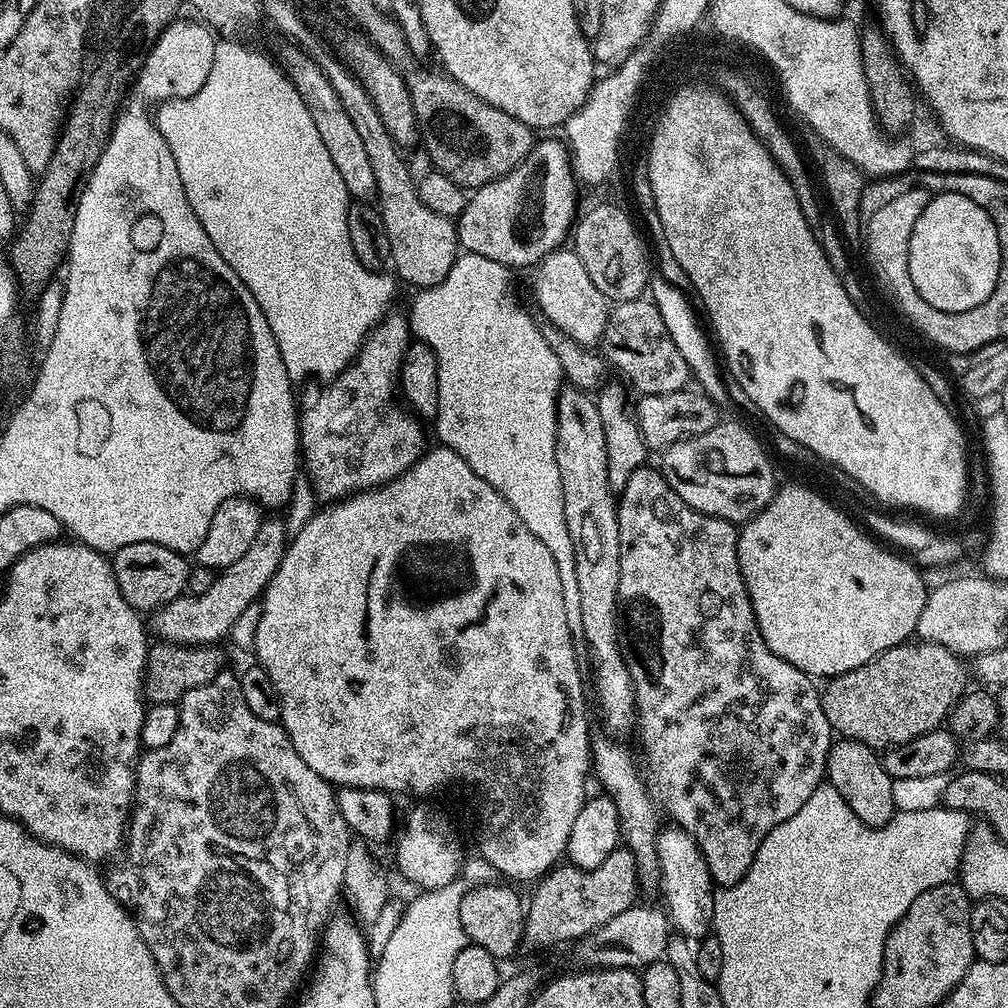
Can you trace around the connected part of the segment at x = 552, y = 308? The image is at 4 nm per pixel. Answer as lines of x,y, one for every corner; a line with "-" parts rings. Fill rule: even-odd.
560,246
555,252
546,254
546,258
540,261
535,272
536,304
544,315
543,319
558,326
558,330
574,338
574,342
589,346
599,345
606,330
610,301
602,294
602,290
598,290
598,286
594,286
590,274
586,274
582,258
578,258
574,250

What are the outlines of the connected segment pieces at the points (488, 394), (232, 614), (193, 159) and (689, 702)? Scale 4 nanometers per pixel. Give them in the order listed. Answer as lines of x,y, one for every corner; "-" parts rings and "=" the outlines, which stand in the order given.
480,251
464,252
457,255
454,266
450,266
450,274
446,274
446,278
442,278
442,282
429,288
421,288
415,293
416,297
412,300
412,312
410,311
410,332
415,339
423,340
434,350
438,362
438,410
434,417
434,423
436,423
436,432
440,435
439,443
443,447
457,452
470,466
470,470
474,470
474,474
478,474
478,478
482,478
487,484
494,486
494,490
498,490
498,494
502,494
504,501
512,507
514,514
518,514
518,518
522,518
526,530
530,530
530,534
534,534
534,538
538,538
538,542
542,542
542,546
546,546
546,550
550,550
550,554
554,554
554,562
558,566
558,578
562,578
562,598
566,602
566,622
570,626
573,637
580,638
583,637
584,631
582,630
582,606
578,598
578,574
574,570
574,546
570,534
566,530
566,518
562,506
562,482
558,478
558,462
556,461
556,400
560,397
562,373
558,358
554,356
554,350
550,350
546,338
542,338
540,324
537,321
532,321
531,314
523,312
516,305
515,298
511,296
512,276
513,273
505,264
494,262
494,258
482,258
=
261,519
258,535
254,537
250,550
234,562
234,566
223,569
217,575
214,586
206,590
206,594
197,596
183,595
174,602
155,609
157,637
173,644
216,644
220,639
231,633
235,623
245,616
263,597
264,588
274,578
278,566
288,549
289,534
285,528
285,521
=
240,42
217,43
214,50
214,66
210,66
210,78
206,78
202,90
186,98
165,100
154,112
156,128
162,134
162,138
166,138
166,146
170,146
170,154
174,154
174,162
178,162
178,178
182,178
186,198
194,214
198,214
198,222
202,222
206,234
210,234
210,242
214,242
218,254
226,258
234,274
238,274
238,278
242,278
250,294
254,294
254,302
258,302
262,314
270,322
274,342
278,342
282,362
286,362
288,377
294,382
300,382
307,376
317,376
320,382
327,382
348,368
348,365
360,353
364,337
385,316
389,315
391,308
388,307
396,296
397,281
391,275
388,277
384,270
373,270
358,262
358,257
354,254
354,246
350,242
350,234
347,233
350,197
346,190
346,182
342,182
342,177
338,175
338,169
330,159
330,153
326,151
326,145
322,142
322,137
318,135
314,121
310,118
310,110
306,110
306,102
302,102
292,81
273,61
272,65
262,53
248,47
252,46
245,46
=
645,466
634,470
630,482
618,494
616,505
618,514
618,534
620,535
620,581
618,582
618,602
620,607
620,639
624,650
624,661
630,670
630,678
636,687
636,706
638,709
638,736
644,743
644,752
648,755
648,772
656,779
656,784
664,788
664,808
673,816
675,823
696,839
696,844
706,858
713,881
720,886
737,884
752,868
754,854
758,846
786,818
794,818
806,798
818,790
828,770
828,752
834,743
834,733
822,710
820,701
822,692
817,681
802,670
790,666
766,642
760,633
756,615
738,566
737,525
717,516
707,516
682,502
678,494
666,482
663,472
656,466

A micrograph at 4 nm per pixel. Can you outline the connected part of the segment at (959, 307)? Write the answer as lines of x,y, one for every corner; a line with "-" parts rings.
937,191
922,214
918,214
918,222
914,222
908,243
908,279
912,282
912,290
922,294
934,310
965,312
974,310
974,306
982,306
982,302
994,294
1001,262
1002,250
996,223
975,200
963,197
959,192

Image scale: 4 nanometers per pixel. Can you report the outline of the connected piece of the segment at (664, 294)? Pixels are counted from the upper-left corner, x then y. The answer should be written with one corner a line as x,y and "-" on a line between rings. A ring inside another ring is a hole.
659,274
649,281
648,292
652,303
659,310
662,322
666,325
666,330
674,338
674,344
677,349
681,351
682,358
686,361
691,377
695,380
695,383
697,380
697,387
716,404
717,408
727,410
732,404
732,396
720,374
719,361
717,360
716,362
710,348
710,346
712,347
711,341
709,340
708,342
696,320
693,305
689,303
683,292
680,292
672,283
666,282
663,276

